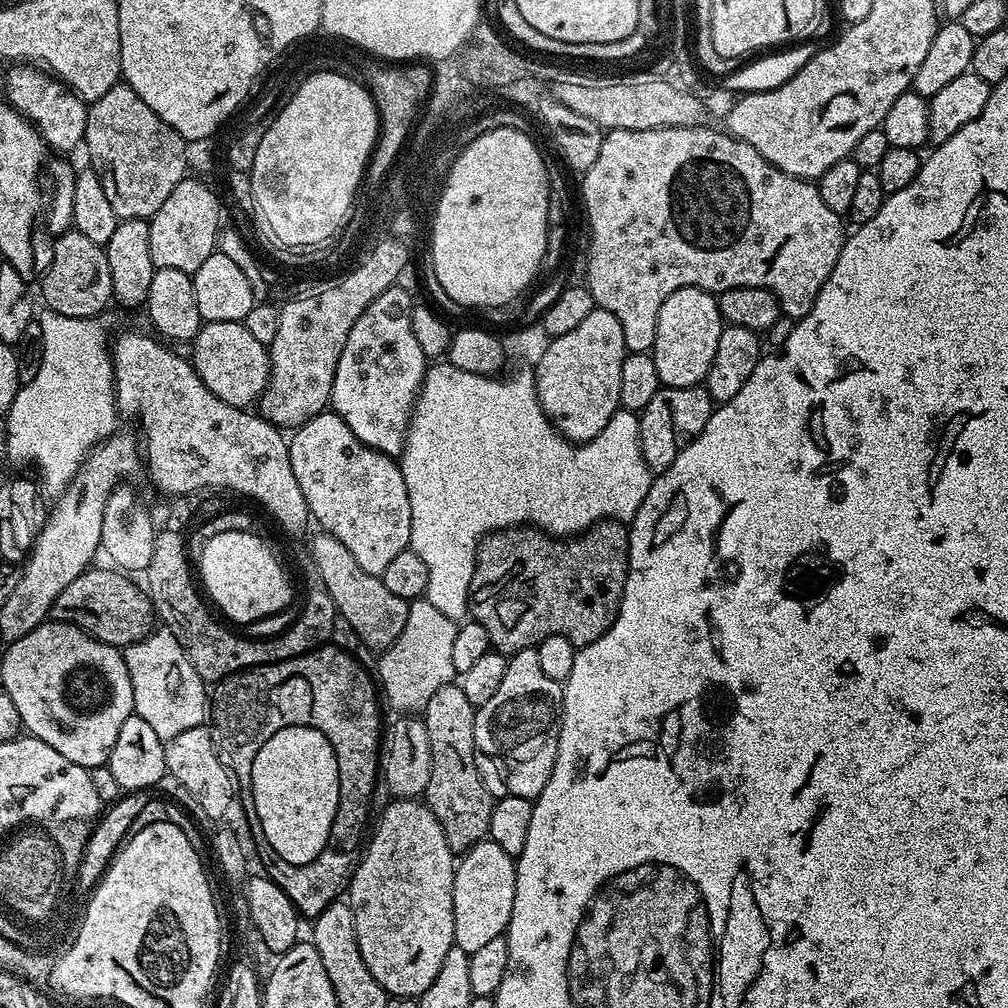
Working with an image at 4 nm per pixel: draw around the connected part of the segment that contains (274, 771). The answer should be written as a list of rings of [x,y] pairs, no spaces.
[[[291,725],[278,730],[258,750],[253,764],[250,790],[254,794],[254,820],[266,834],[266,842],[274,846],[278,855],[291,864],[314,862],[318,854],[329,847],[332,838],[332,823],[338,810],[338,762],[330,742],[316,729],[302,725]]]

